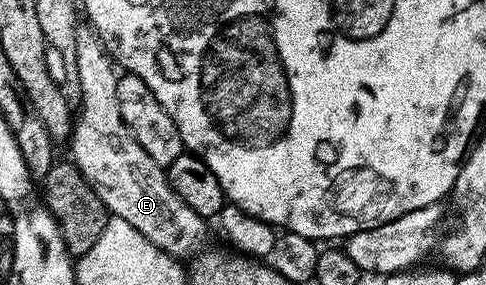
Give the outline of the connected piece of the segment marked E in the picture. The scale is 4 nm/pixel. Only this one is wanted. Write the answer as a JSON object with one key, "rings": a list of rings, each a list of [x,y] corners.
{"rings":[[[79,22],[75,30],[77,46],[74,63],[79,75],[79,104],[77,100],[77,115],[69,141],[70,159],[111,216],[129,222],[133,230],[145,234],[149,242],[170,256],[194,257],[207,236],[208,221],[181,202],[167,181],[165,169],[153,162],[153,158],[149,158],[149,154],[145,154],[145,150],[141,150],[131,137],[117,106],[117,68],[95,35],[95,29],[86,22]]]}

